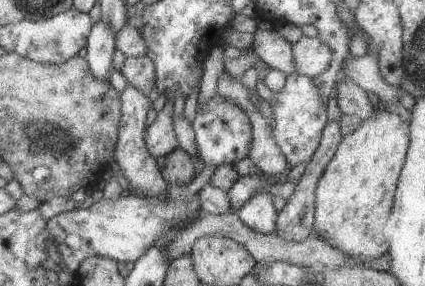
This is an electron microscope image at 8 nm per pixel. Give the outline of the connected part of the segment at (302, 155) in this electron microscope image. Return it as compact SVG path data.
M292 72L285 77L284 87L273 93L270 103L273 119L266 119L271 136L291 166L307 162L318 147L322 128L326 125L326 104L321 100L311 78Z

